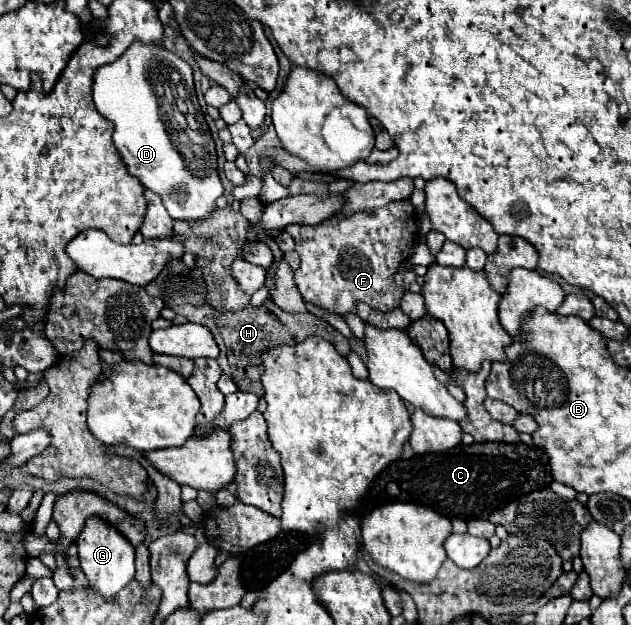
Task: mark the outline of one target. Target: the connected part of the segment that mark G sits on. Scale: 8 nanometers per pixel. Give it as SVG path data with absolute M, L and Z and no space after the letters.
M91 516L85 520L81 536L77 538L77 552L81 560L81 568L91 582L91 586L101 592L105 600L111 600L121 588L125 588L135 578L135 548L133 544L121 536L107 520L99 516Z

